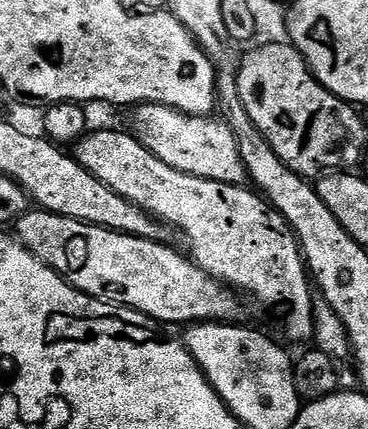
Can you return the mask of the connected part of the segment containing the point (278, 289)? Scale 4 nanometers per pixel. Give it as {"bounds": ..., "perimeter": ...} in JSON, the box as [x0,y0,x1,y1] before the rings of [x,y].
{"bounds":[75,131,314,344],"perimeter":[[[128,131],[92,132],[82,136],[75,145],[75,159],[92,176],[111,186],[115,194],[123,194],[128,200],[135,202],[135,206],[139,206],[156,220],[162,220],[180,235],[182,232],[189,243],[188,255],[207,275],[214,276],[238,293],[250,292],[261,304],[270,304],[273,308],[281,304],[281,312],[285,315],[285,336],[291,343],[301,344],[304,340],[309,342],[314,339],[311,276],[297,237],[294,236],[292,228],[286,225],[284,218],[274,212],[256,191],[240,184],[224,184],[183,174],[167,166],[167,162],[155,158],[155,154],[151,154],[151,150],[143,147],[136,135]]]}

